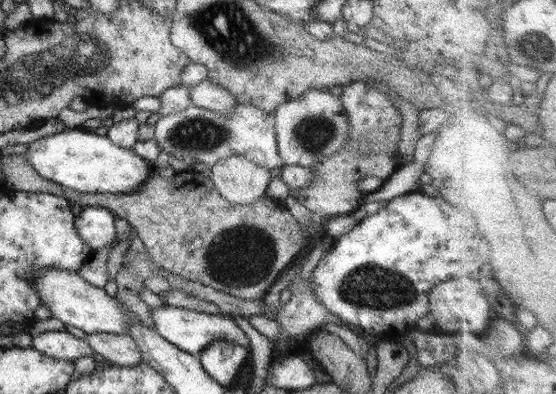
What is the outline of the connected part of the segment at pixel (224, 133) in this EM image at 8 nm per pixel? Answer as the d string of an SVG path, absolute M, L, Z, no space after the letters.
M238 102L229 115L188 105L184 110L161 116L153 127L153 139L160 147L162 155L167 158L172 154L191 166L200 163L212 167L234 154L245 156L257 166L268 170L284 166L275 137L274 115L256 105Z

